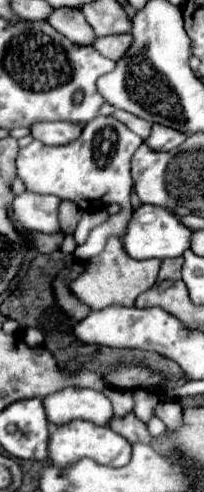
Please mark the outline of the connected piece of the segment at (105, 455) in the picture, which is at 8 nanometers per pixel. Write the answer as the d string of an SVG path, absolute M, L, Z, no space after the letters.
M79 419L53 427L49 435L49 461L53 465L71 465L81 457L89 457L99 465L123 467L123 437L111 431L109 427L101 427L91 421L79 421Z

